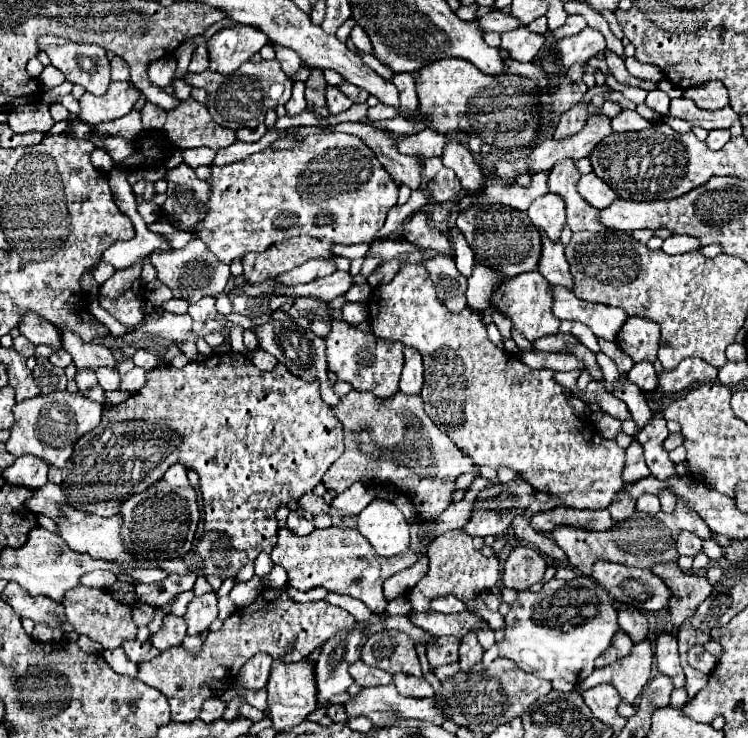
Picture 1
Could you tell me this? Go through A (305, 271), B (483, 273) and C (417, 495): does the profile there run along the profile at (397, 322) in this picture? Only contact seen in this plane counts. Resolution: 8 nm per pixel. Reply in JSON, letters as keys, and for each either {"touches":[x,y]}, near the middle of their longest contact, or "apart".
{"A":"apart","B":{"touches":[473,310]},"C":{"touches":[446,433]}}

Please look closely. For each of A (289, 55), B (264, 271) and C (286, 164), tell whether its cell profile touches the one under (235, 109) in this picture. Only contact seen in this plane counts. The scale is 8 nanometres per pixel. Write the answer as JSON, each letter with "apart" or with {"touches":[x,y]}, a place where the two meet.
{"A":{"touches":[283,70]},"B":"apart","C":"apart"}

